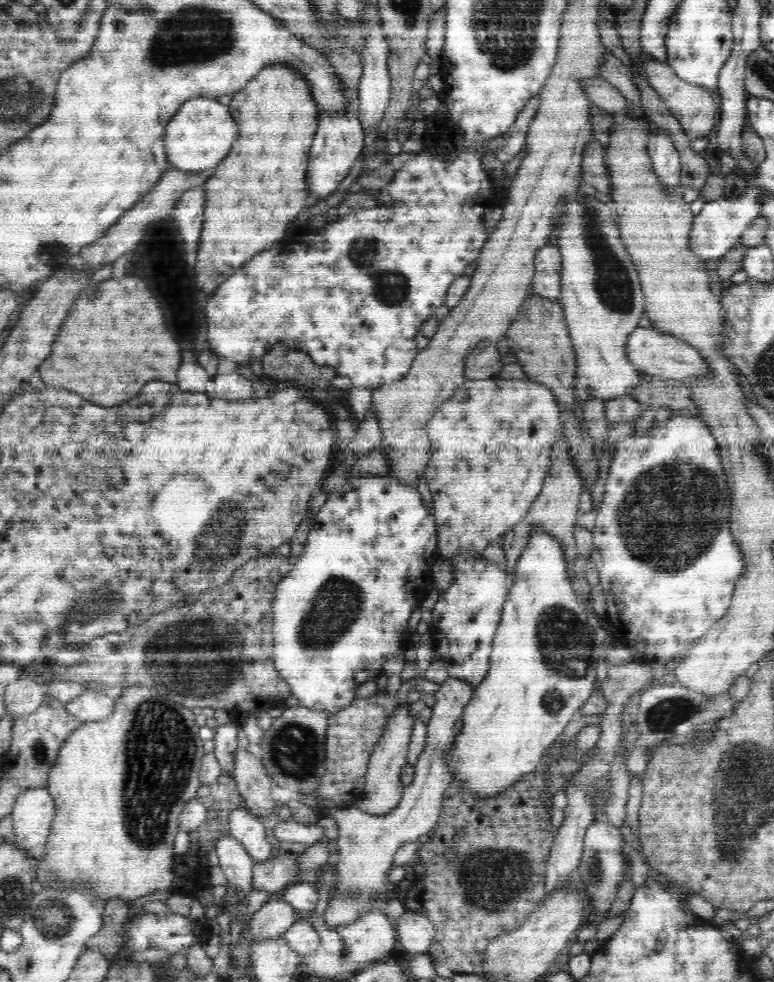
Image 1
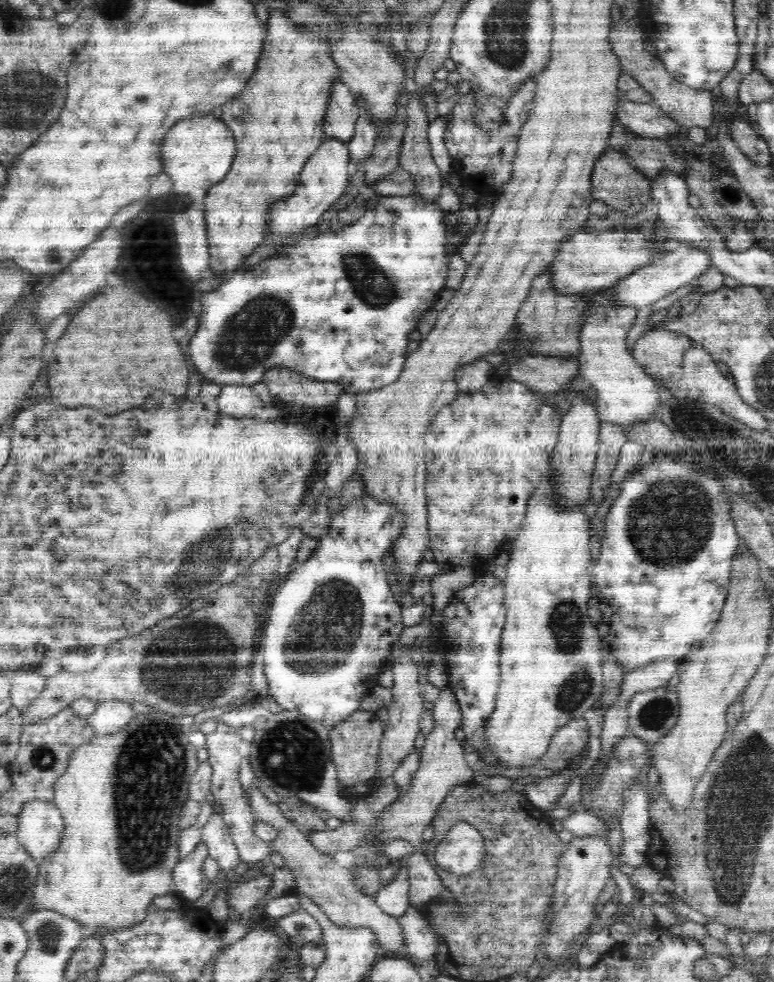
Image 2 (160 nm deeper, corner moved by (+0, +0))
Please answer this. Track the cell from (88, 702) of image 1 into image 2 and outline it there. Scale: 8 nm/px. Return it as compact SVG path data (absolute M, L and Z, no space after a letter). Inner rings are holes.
M120 700L100 701L94 714L87 719L87 723L98 735L114 734L124 730L136 714L130 703Z

